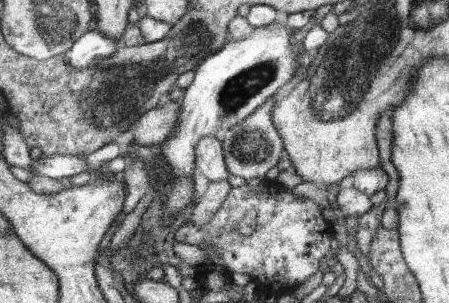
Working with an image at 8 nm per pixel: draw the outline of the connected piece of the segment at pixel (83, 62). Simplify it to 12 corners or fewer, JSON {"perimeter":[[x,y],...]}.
{"perimeter":[[95,29],[80,36],[64,57],[75,69],[109,57],[119,40]]}

